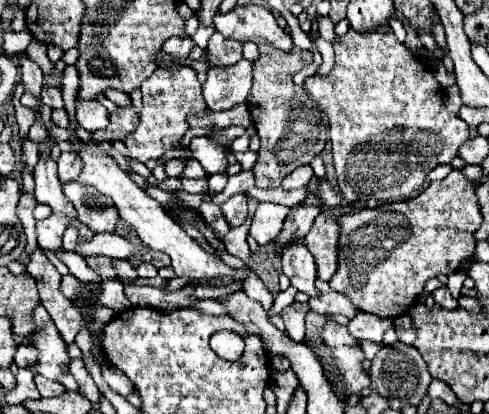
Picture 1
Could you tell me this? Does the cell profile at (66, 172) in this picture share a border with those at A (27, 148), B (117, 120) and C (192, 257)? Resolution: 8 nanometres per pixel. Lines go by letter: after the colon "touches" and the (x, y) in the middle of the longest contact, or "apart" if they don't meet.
A: apart
B: apart
C: touches (82, 164)

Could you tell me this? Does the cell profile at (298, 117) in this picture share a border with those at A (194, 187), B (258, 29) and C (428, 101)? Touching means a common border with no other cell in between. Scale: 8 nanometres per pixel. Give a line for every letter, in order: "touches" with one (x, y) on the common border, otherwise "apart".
A: apart
B: touches (276, 47)
C: touches (320, 110)

